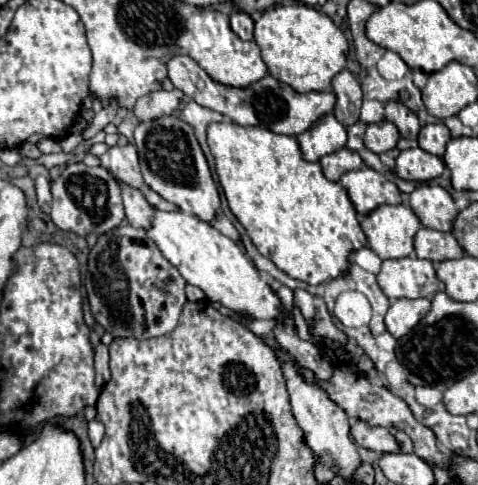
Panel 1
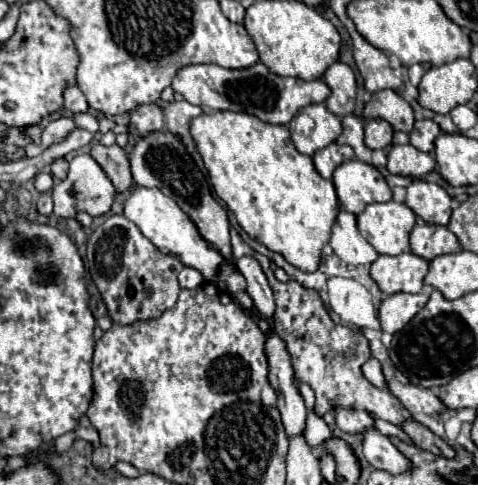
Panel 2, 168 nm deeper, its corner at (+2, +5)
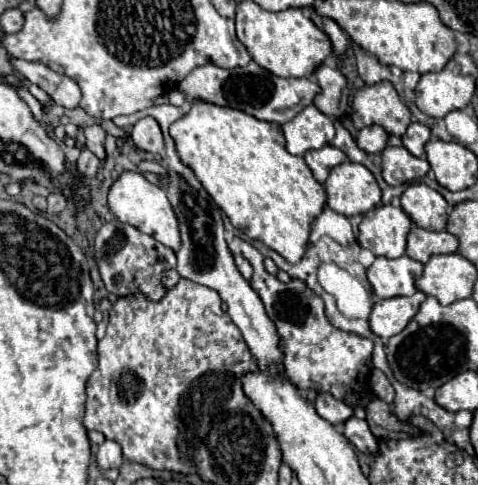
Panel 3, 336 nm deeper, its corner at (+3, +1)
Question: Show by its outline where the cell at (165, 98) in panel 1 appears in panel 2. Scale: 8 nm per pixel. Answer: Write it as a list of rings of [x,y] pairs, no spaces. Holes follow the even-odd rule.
[[[144,104],[138,106],[130,112],[132,118],[132,126],[140,136],[146,136],[146,132],[160,132],[164,130],[164,116],[162,116],[162,108],[158,104]]]

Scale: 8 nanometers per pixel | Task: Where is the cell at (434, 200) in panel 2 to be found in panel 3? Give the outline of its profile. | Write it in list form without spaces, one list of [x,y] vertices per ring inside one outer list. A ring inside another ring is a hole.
[[[413,182],[401,196],[401,208],[409,218],[429,230],[445,230],[447,226],[447,202],[445,198],[423,182]]]

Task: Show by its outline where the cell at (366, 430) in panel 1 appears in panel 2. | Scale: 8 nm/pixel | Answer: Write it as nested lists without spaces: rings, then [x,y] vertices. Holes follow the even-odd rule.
[[[336,408],[336,426],[342,432],[362,434],[366,428],[372,428],[372,416],[368,412],[358,412],[354,408]]]

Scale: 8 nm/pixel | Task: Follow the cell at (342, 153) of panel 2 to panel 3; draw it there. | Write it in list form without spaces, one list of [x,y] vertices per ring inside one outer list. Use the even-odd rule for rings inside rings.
[[[329,144],[323,146],[323,148],[319,148],[319,150],[309,150],[309,152],[305,154],[307,166],[311,168],[313,176],[315,176],[317,182],[321,182],[321,184],[327,180],[331,168],[337,166],[337,164],[341,164],[341,162],[345,162],[345,160],[347,160],[345,152],[341,152],[341,150],[335,148],[335,146],[329,146]]]

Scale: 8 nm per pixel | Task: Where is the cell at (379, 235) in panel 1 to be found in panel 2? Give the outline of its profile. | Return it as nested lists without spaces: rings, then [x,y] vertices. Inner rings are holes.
[[[402,202],[370,204],[358,216],[360,234],[378,254],[398,256],[408,252],[408,236],[416,224],[416,214]]]

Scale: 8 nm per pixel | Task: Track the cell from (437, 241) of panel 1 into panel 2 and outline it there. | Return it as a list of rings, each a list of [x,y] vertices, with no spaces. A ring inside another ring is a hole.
[[[416,224],[410,232],[410,250],[424,260],[432,260],[440,254],[458,252],[460,244],[458,238],[446,226]]]

